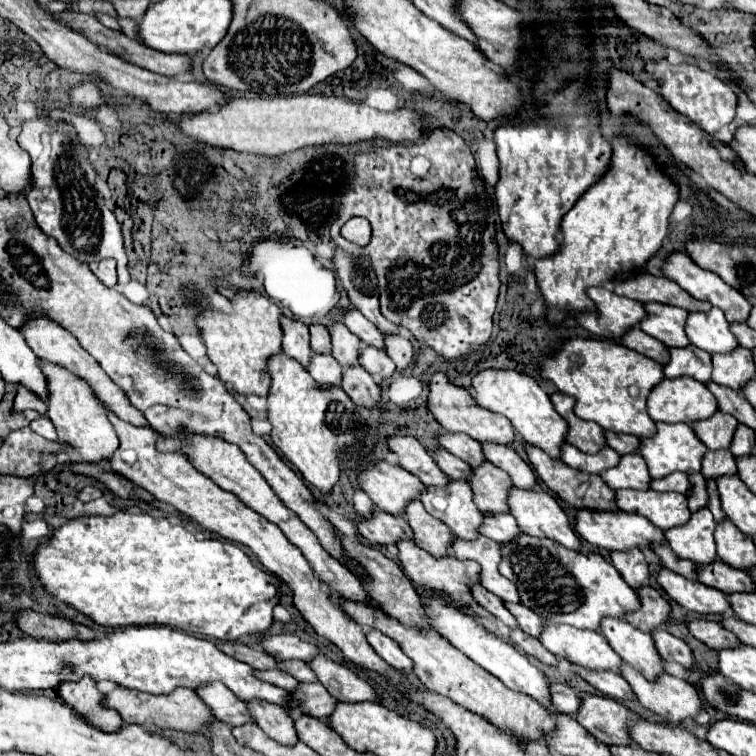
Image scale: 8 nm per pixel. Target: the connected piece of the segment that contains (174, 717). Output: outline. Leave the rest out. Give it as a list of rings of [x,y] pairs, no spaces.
[[[116,686],[112,692],[104,694],[102,702],[106,708],[116,710],[124,722],[126,720],[134,722],[134,724],[154,722],[158,728],[172,728],[172,730],[204,734],[212,720],[212,712],[208,710],[208,706],[204,706],[204,702],[200,702],[200,698],[196,698],[196,692],[188,690],[188,688],[178,688],[178,690],[172,690],[170,694],[148,694],[148,692],[124,690],[124,688]]]

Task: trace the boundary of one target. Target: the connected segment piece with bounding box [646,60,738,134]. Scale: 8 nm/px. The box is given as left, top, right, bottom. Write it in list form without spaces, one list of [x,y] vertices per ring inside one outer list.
[[[666,60],[648,62],[646,70],[654,80],[660,80],[660,86],[662,86],[660,94],[664,96],[664,100],[668,100],[676,112],[680,112],[680,114],[688,116],[692,122],[696,122],[702,130],[714,134],[722,126],[726,126],[734,120],[738,96],[736,96],[734,88],[728,82],[720,80],[714,72],[702,70],[700,66],[688,64],[688,62],[672,66]]]

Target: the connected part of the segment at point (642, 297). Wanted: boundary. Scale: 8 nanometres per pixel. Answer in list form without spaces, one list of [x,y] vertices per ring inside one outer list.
[[[648,272],[636,274],[628,280],[614,280],[614,292],[618,296],[626,296],[638,302],[660,302],[684,308],[688,312],[708,312],[708,308],[712,308],[712,304],[707,301],[692,298],[688,292],[676,286],[676,282],[652,276]]]

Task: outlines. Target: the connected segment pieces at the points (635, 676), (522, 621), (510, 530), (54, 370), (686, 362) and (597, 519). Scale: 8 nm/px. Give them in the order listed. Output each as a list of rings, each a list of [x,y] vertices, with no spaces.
[[[622,664],[618,674],[632,686],[632,692],[636,694],[638,702],[644,708],[648,708],[654,714],[664,716],[670,724],[680,724],[684,718],[696,718],[696,714],[702,710],[702,702],[700,702],[698,692],[694,690],[692,684],[688,684],[682,678],[676,678],[676,676],[670,676],[670,674],[662,672],[656,680],[646,680],[642,674],[638,674],[638,670],[634,670],[628,664]]]
[[[504,602],[504,606],[510,610],[510,614],[518,620],[520,630],[524,630],[526,634],[538,638],[540,634],[540,626],[542,626],[542,618],[538,614],[534,614],[532,610],[528,610],[522,604],[512,604],[512,602]]]
[[[484,514],[484,522],[478,528],[480,534],[496,540],[496,542],[510,542],[512,538],[516,538],[516,534],[520,534],[516,520],[512,518],[512,514]]]
[[[50,362],[40,364],[44,374],[48,376],[48,416],[56,426],[60,442],[70,444],[74,450],[78,450],[84,462],[108,462],[118,448],[118,436],[112,430],[106,410],[98,402],[98,398],[92,396],[92,390],[88,390],[84,382],[76,382],[76,378],[68,374],[68,370],[58,370],[58,366],[52,366]]]
[[[688,344],[684,348],[668,348],[670,360],[662,366],[666,378],[676,376],[692,376],[694,380],[708,382],[712,374],[712,358],[708,352]]]
[[[580,508],[576,510],[576,522],[574,528],[578,534],[582,534],[584,540],[588,540],[592,546],[596,548],[604,548],[604,550],[630,550],[634,546],[650,546],[650,542],[664,542],[664,532],[656,526],[652,526],[652,522],[648,522],[648,518],[640,516],[640,514],[628,514],[628,512],[598,512],[598,510],[588,510],[588,508]]]

